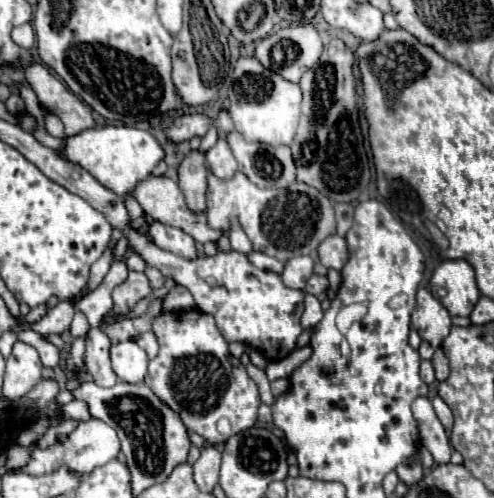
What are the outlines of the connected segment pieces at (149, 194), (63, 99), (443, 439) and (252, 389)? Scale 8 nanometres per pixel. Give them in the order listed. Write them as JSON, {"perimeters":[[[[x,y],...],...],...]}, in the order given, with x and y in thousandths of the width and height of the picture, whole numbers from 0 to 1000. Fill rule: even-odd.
{"perimeters":[[[[296,355],[287,363],[279,363],[279,371],[271,376],[267,392],[275,396],[275,404],[287,412],[291,428],[304,432],[312,444],[324,444],[332,452],[348,452],[348,456],[364,456],[368,464],[377,464],[385,476],[393,476],[393,484],[401,488],[417,488],[417,484],[437,484],[445,472],[453,472],[449,464],[437,464],[437,460],[425,460],[417,452],[417,436],[413,428],[405,432],[393,432],[385,428],[372,396],[368,396],[368,384],[360,380],[360,367],[352,367],[348,359],[340,355]]],[[[65,127],[53,131],[45,143],[53,151],[57,171],[77,191],[85,215],[126,239],[134,255],[134,275],[158,271],[162,263],[190,255],[186,219],[146,183],[138,183],[138,175],[117,163],[89,131]]],[[[866,797],[838,801],[834,829],[838,829],[838,841],[846,849],[854,898],[862,898],[874,910],[883,930],[911,930],[915,898],[911,898],[911,886],[907,886],[907,873],[903,873],[895,849],[887,845],[887,837],[874,821],[870,801]]],[[[401,620],[324,629],[308,653],[324,709],[300,729],[291,769],[381,857],[425,894],[449,894],[474,869],[518,849],[526,793],[494,733],[466,713],[462,689],[441,665],[433,637]]]]}

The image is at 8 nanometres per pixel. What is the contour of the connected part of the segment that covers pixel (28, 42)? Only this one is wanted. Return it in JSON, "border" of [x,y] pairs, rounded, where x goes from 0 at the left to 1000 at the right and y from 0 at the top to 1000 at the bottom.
{"border":[[[53,46],[53,50],[40,50],[40,54],[28,54],[24,58],[24,82],[45,94],[45,98],[61,98],[69,90],[69,62],[65,62],[65,50]]]}

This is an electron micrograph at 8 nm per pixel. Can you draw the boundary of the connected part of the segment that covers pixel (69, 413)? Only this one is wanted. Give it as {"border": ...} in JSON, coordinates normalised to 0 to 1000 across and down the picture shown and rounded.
{"border":[[[150,801],[146,809],[138,809],[138,813],[126,817],[126,837],[130,841],[142,841],[146,837],[146,841],[158,841],[158,845],[174,845],[174,841],[182,841],[178,813],[170,805]]]}

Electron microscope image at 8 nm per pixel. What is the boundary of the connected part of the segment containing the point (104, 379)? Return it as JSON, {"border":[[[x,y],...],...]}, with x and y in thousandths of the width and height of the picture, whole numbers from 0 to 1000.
{"border":[[[182,661],[174,673],[174,745],[186,753],[194,773],[206,777],[227,777],[239,769],[235,749],[227,745],[223,733],[223,681],[206,661]]]}

